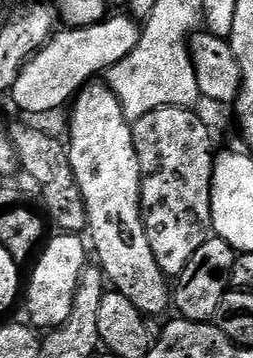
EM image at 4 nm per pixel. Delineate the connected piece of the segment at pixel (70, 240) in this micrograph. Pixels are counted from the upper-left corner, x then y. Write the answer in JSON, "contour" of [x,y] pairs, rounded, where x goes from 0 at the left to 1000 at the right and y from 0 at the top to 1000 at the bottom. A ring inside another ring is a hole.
{"contour":[[[225,654],[209,673],[198,668],[190,679],[158,696],[154,712],[142,718],[138,735],[126,740],[130,763],[107,771],[107,827],[115,816],[115,883],[126,913],[146,922],[206,922],[257,905],[265,888],[281,888],[281,866],[296,844],[304,802],[312,799],[312,777],[328,765],[328,754],[344,743],[336,726],[336,693],[344,704],[344,682],[320,673],[324,662],[304,654]]]}

